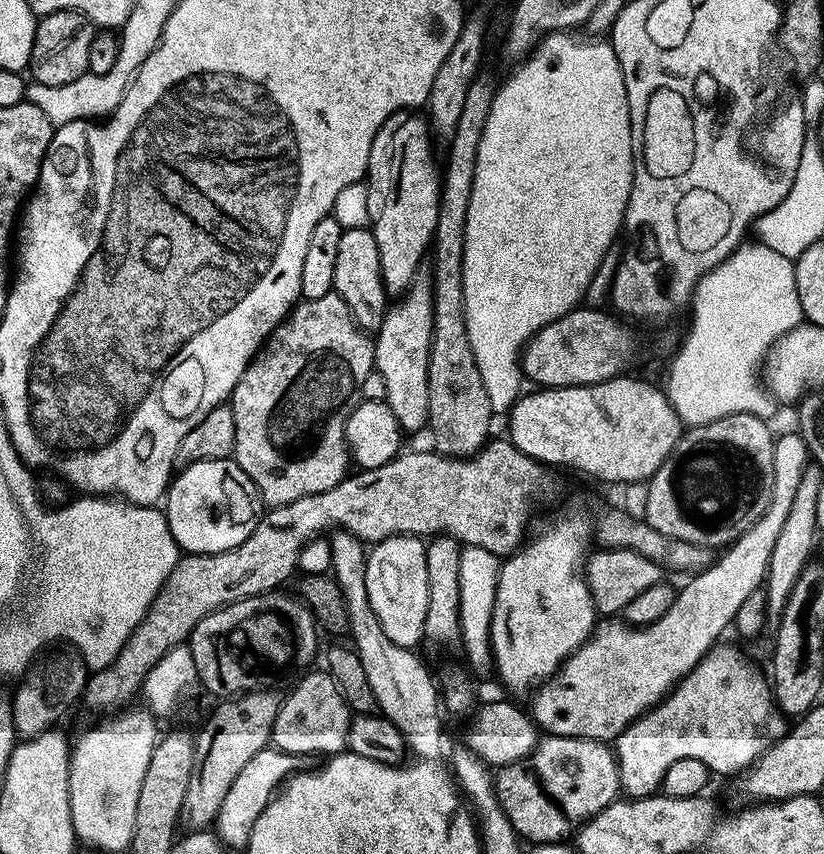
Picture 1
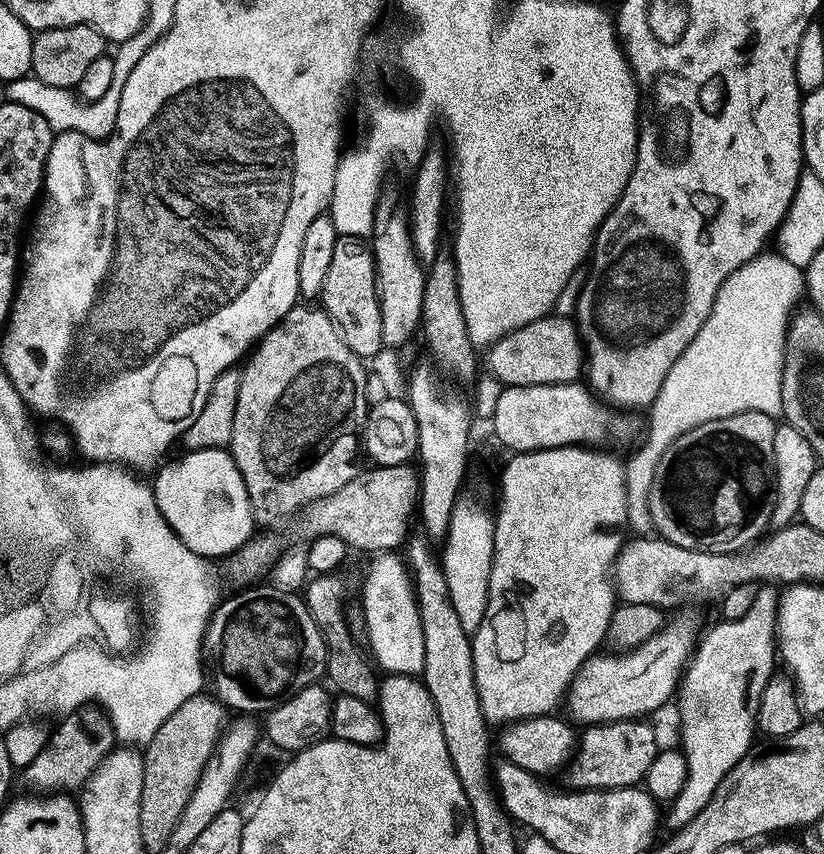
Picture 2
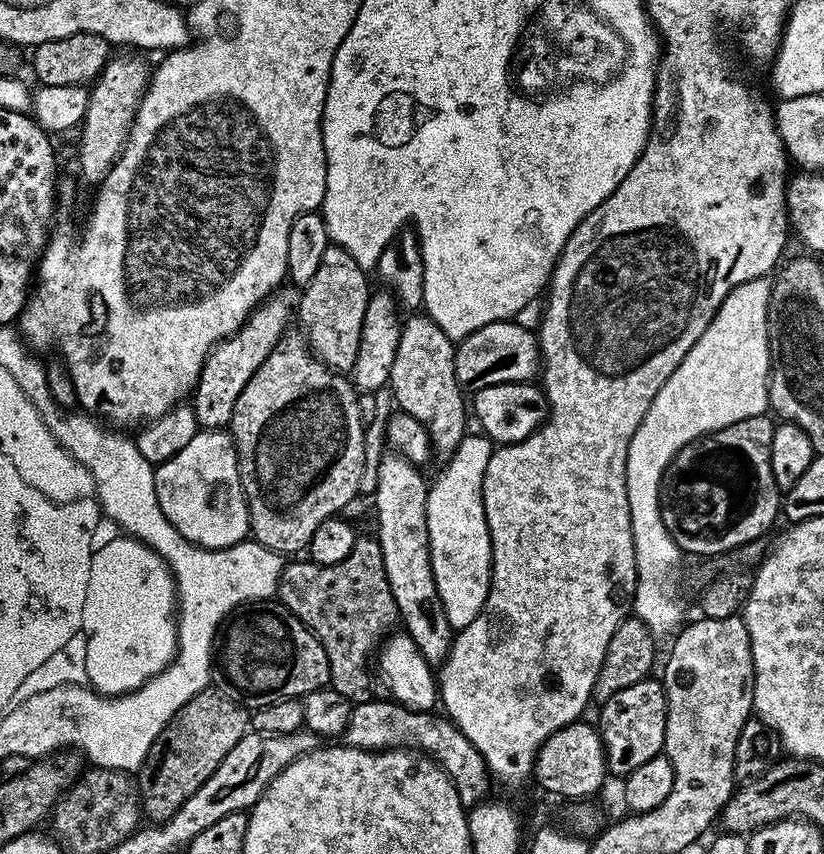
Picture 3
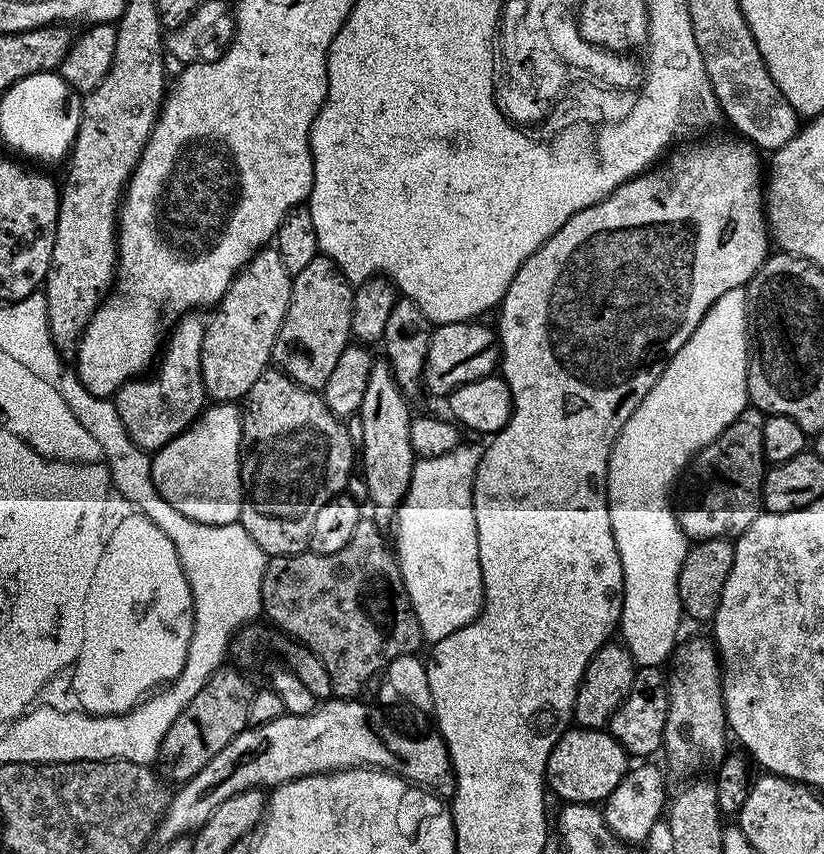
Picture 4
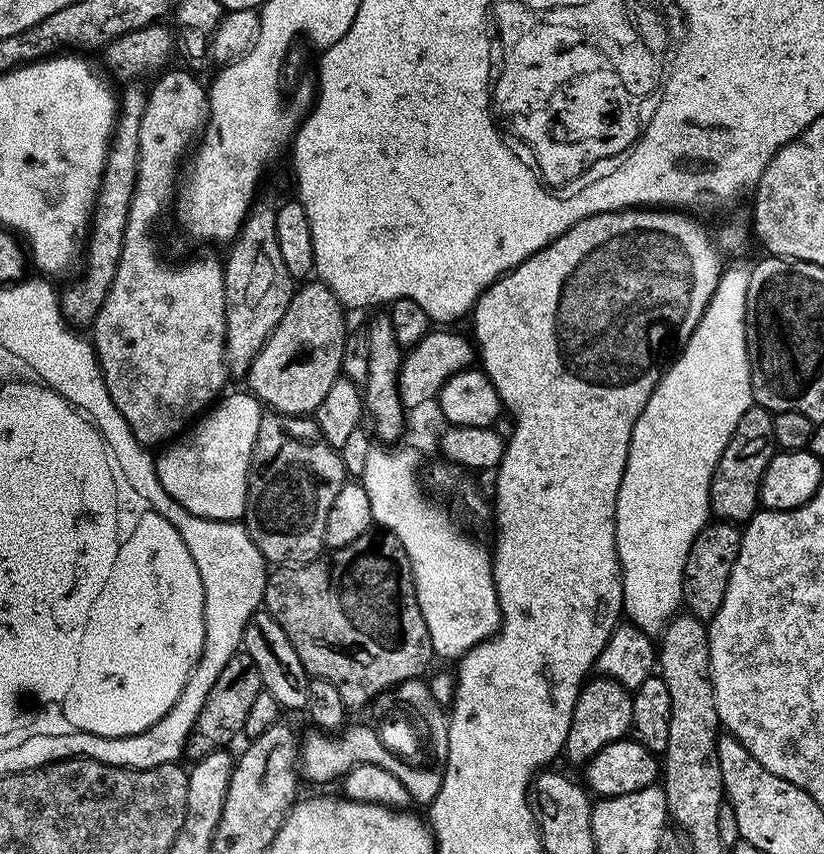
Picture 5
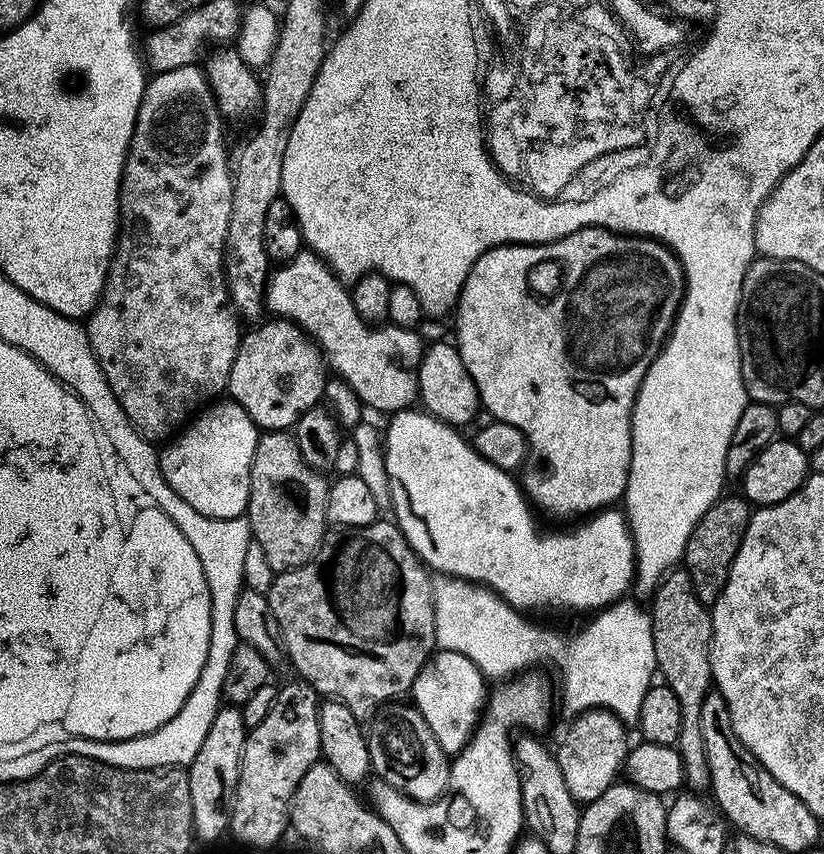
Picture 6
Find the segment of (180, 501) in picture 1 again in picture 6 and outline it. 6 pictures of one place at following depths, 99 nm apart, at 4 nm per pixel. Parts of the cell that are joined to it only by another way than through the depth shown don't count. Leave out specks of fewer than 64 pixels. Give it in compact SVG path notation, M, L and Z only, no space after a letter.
M221 399L205 407L175 439L165 443L159 449L162 474L169 483L170 489L174 490L183 501L190 502L194 509L198 510L198 514L206 514L210 518L244 516L248 510L251 462L254 458L257 439L258 429L250 418L250 414L246 414L246 410L242 410L242 406L238 406L235 400Z

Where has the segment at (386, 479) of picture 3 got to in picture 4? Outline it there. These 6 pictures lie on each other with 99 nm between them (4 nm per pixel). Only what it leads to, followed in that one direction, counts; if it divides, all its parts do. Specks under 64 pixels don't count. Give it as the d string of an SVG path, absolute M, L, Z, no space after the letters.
M387 359L375 361L370 370L370 382L366 384L366 395L358 413L358 433L363 437L358 448L358 460L364 463L364 484L368 487L368 496L380 508L395 510L399 508L408 493L412 481L412 467L418 459L410 442L410 426L413 409L408 409L409 397L398 386L396 375L392 372Z

